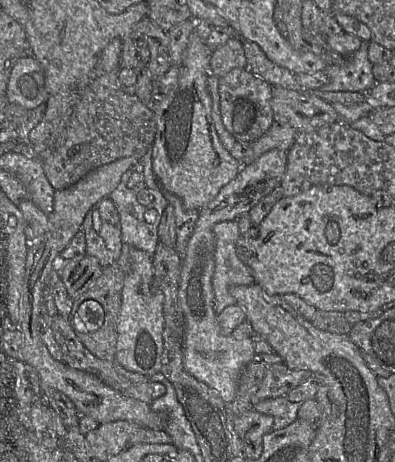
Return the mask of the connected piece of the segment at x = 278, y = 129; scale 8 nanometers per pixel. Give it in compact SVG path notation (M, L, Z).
M273 122L265 134L250 144L249 155L240 161L241 165L254 162L261 155L272 149L288 151L293 145L296 135L297 132L292 127Z

